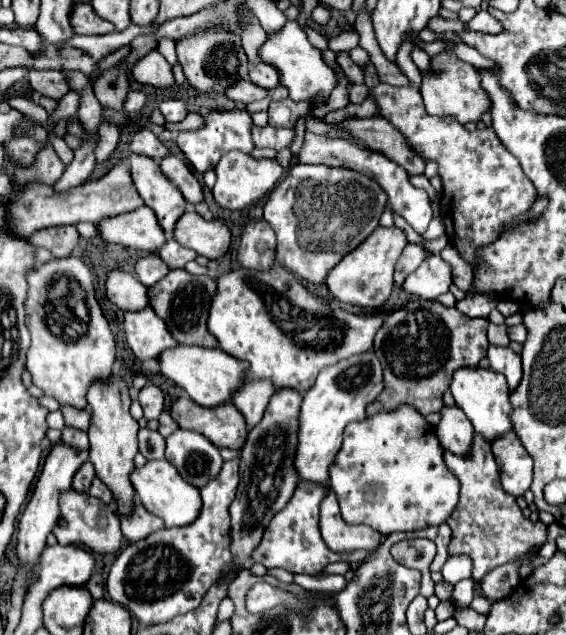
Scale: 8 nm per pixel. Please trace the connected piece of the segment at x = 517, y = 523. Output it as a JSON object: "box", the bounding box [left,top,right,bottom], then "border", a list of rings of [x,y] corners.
{"box":[444,436,548,582],"border":[[[482,436],[474,438],[474,456],[470,456],[470,460],[462,460],[452,452],[444,452],[444,460],[462,484],[460,502],[448,520],[448,526],[452,528],[450,554],[468,554],[472,558],[472,578],[476,582],[480,582],[490,570],[508,562],[520,562],[518,576],[520,580],[526,580],[532,574],[532,562],[538,550],[548,538],[548,526],[540,520],[532,522],[526,518],[516,504],[516,498],[502,490],[490,444],[486,444]]]}

